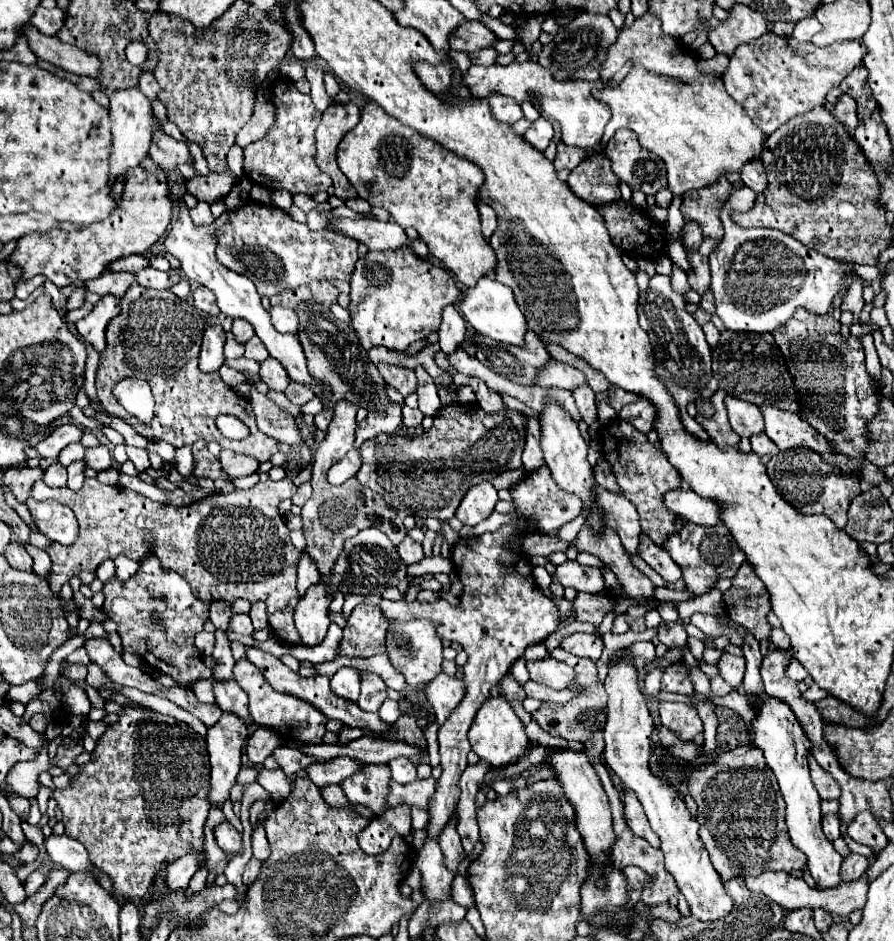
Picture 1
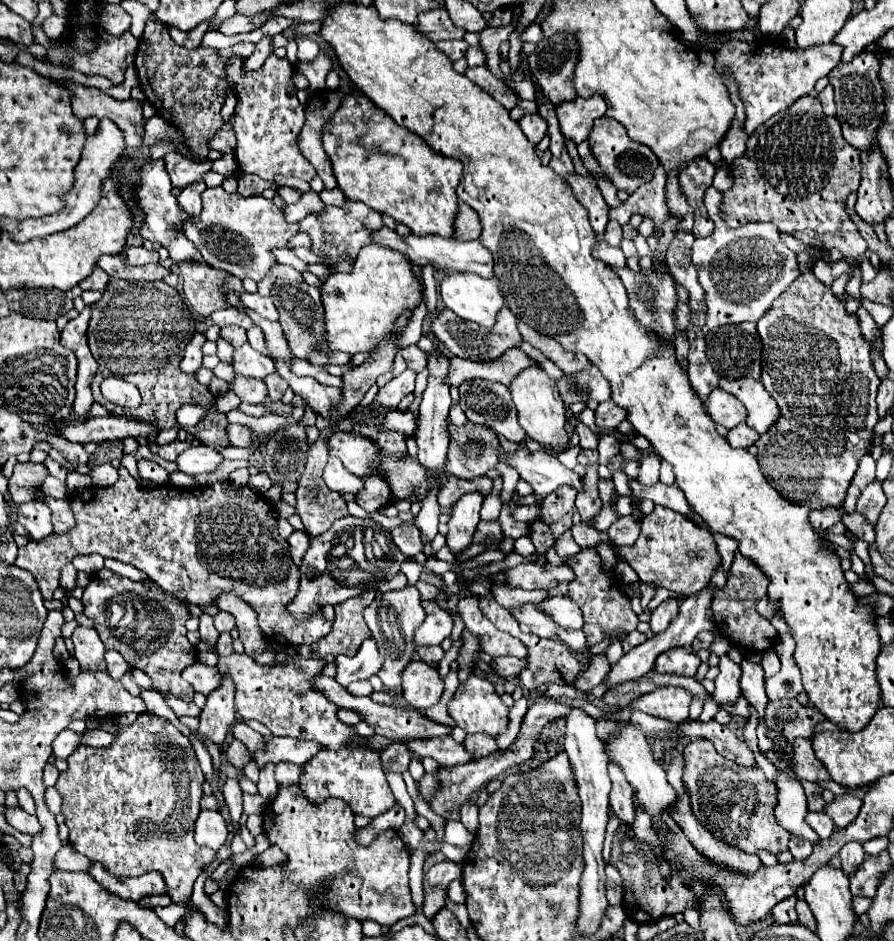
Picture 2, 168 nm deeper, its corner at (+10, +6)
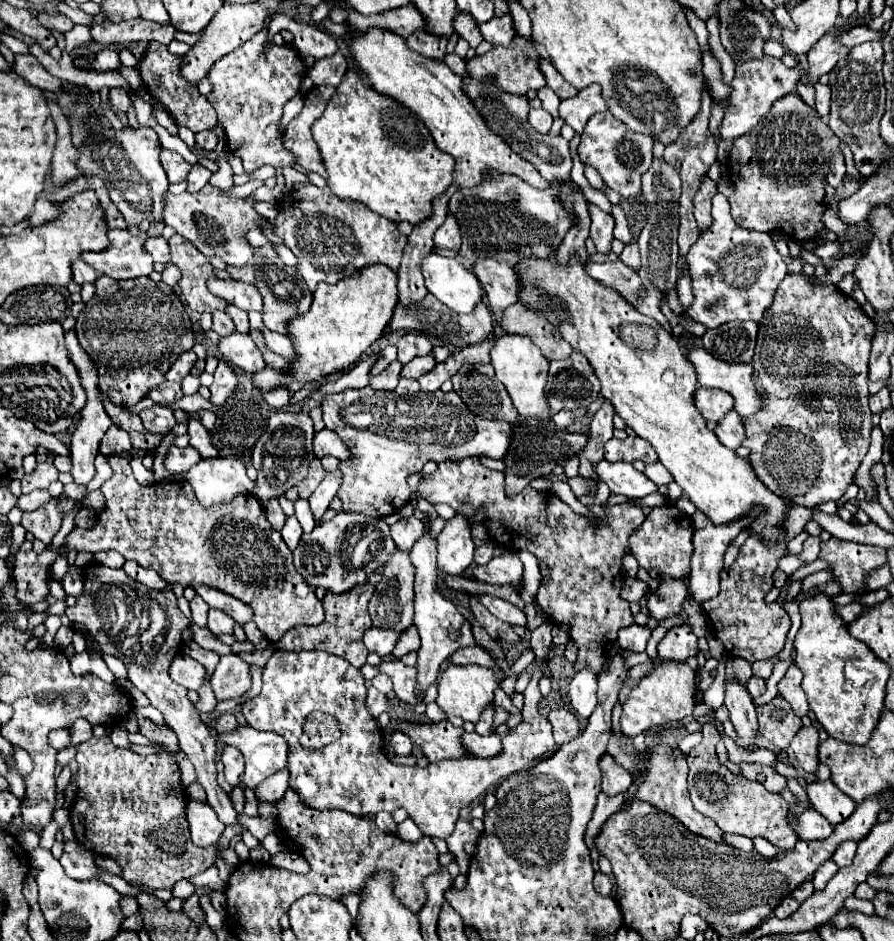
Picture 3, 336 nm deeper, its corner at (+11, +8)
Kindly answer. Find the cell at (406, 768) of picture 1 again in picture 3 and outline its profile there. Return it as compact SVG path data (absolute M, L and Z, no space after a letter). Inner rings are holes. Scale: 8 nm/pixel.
M394 731L394 735L392 735L392 747L394 747L394 753L400 755L400 757L406 757L406 755L412 753L412 741L402 731Z

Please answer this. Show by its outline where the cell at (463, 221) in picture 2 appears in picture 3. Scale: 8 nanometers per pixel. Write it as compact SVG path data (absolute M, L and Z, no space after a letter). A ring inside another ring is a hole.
M448 215L446 221L434 233L434 245L438 249L452 249L452 251L460 249L460 227L452 215Z

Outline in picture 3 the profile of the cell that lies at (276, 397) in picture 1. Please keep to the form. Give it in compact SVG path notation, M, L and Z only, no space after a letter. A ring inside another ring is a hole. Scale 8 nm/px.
M220 361L218 369L214 371L214 383L210 385L210 403L212 405L222 405L236 389L236 373Z

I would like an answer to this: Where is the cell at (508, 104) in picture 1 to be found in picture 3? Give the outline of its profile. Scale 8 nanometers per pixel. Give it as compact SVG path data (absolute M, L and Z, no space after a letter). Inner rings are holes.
M516 35L508 45L494 45L492 51L488 51L486 55L472 57L468 61L468 75L478 81L484 81L484 73L490 73L498 79L496 85L500 89L514 93L514 95L526 95L530 89L538 91L538 89L546 87L546 79L544 79L542 71L538 69L538 61L540 61L540 55L538 55L532 39Z

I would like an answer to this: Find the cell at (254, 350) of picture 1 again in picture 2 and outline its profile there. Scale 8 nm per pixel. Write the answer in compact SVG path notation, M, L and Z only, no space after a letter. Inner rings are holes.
M235 325L223 327L223 329L221 329L221 337L223 337L225 341L229 341L233 347L239 347L239 345L247 343L247 331L241 329L241 327L235 327Z

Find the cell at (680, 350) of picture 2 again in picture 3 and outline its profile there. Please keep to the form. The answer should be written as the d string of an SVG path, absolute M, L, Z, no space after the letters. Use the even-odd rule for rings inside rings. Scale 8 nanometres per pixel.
M654 157L650 169L642 175L642 199L648 205L648 217L642 227L642 233L638 237L640 245L640 257L642 257L642 267L640 267L640 279L642 279L642 299L634 305L642 315L654 317L662 327L668 331L672 329L668 325L668 319L662 315L658 309L658 303L666 297L666 293L674 287L676 283L676 261L678 261L678 199L680 199L680 177L674 167L670 167L664 159Z

